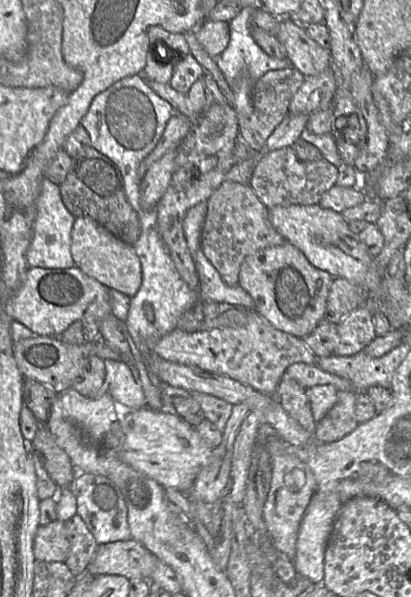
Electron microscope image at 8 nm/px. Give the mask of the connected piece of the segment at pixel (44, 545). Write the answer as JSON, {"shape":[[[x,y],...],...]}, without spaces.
{"shape":[[[55,520],[38,527],[33,540],[35,561],[64,563],[69,548],[64,522]]]}

